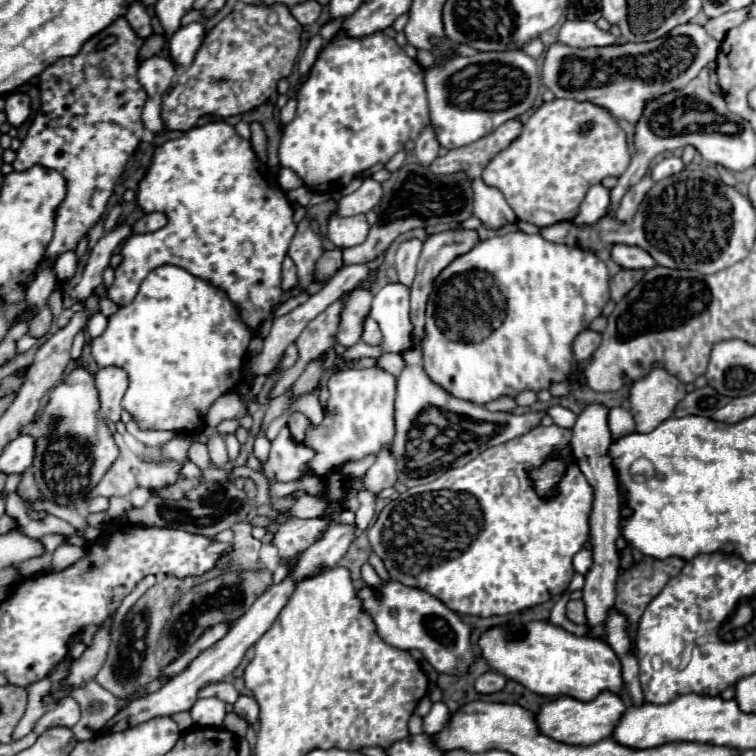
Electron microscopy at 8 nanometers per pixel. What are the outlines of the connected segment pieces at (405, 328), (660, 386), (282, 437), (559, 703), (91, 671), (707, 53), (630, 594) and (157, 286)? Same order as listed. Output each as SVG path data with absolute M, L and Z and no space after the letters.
M388 283L388 285L384 285L374 295L372 311L370 311L370 317L374 317L378 321L380 329L382 329L384 343L378 345L378 347L372 347L372 345L366 345L366 343L356 343L354 347L346 349L346 353L342 355L342 359L344 361L356 361L356 359L362 359L362 357L378 357L382 353L402 353L404 349L412 347L414 339L412 339L412 323L410 323L408 297L410 297L410 289L406 285L402 285L402 283Z
M652 367L650 373L644 379L636 381L630 391L630 411L636 419L636 431L654 431L662 421L672 417L674 407L684 397L684 383L680 383L662 367Z
M282 427L278 437L272 441L272 451L264 465L264 473L270 481L294 481L302 475L302 471L306 469L306 461L310 461L312 457L314 451L296 443L290 437L288 427Z
M602 691L598 697L592 701L578 701L574 697L558 697L546 705L542 705L538 713L538 725L544 735L568 743L568 745L592 745L596 741L602 741L612 735L616 723L626 711L626 703L620 695Z
M108 619L98 633L94 635L92 645L84 651L84 655L72 663L70 667L70 675L66 677L66 681L62 681L62 685L74 685L74 687L82 687L88 681L92 681L98 673L98 669L104 665L106 661L106 653L108 653L108 645L110 645L110 623L112 619Z
M696 23L678 25L670 33L666 33L666 37L658 37L658 41L650 41L650 43L622 43L622 45L586 47L586 49L574 49L562 43L554 43L550 45L550 51L546 51L544 55L542 81L556 97L590 101L594 105L608 109L618 119L636 123L638 117L642 117L642 109L654 97L662 97L670 93L670 89L684 89L700 73L704 65L716 59L718 49L720 49L720 43L712 39L702 25L696 25Z
M646 557L644 561L636 563L632 569L620 573L618 577L618 585L616 585L616 609L622 611L628 619L630 619L630 633L634 635L636 633L636 627L638 627L638 619L642 617L646 605L664 589L666 581L674 575L680 573L684 561L678 559L678 557L670 557L670 559L652 559L652 557Z
M162 265L148 273L130 305L120 307L112 317L108 317L106 331L92 339L90 347L98 367L112 365L128 373L130 385L122 397L122 409L132 415L132 421L140 429L180 431L192 435L206 425L204 417L212 403L242 383L242 365L246 361L252 335L254 329L240 319L238 307L222 289L190 275L182 267Z

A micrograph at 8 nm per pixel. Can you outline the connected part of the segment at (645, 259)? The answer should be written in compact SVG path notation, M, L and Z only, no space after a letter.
M614 245L612 247L612 259L622 265L624 269L650 269L656 265L656 261L646 253L642 247L630 247L630 245Z

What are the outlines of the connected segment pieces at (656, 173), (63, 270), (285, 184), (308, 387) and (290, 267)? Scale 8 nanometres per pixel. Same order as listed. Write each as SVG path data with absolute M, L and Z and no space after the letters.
M674 155L674 157L666 157L666 159L658 161L658 163L652 167L650 175L652 175L654 181L662 181L662 179L666 179L666 177L670 177L670 175L680 173L682 169L684 169L684 161Z
M66 251L58 257L56 261L56 273L58 273L58 281L66 281L70 277L74 277L76 271L76 253L74 251Z
M280 169L278 183L280 183L280 187L284 191L290 191L290 189L296 189L296 187L302 187L304 185L304 181L292 169Z
M322 359L310 361L310 365L304 369L304 373L302 373L302 375L298 377L298 381L294 383L292 393L294 393L294 395L302 395L302 393L306 393L306 391L312 391L312 389L318 385L320 377L322 377L322 369L324 369Z
M286 255L284 263L282 263L282 289L284 289L284 291L292 289L292 287L296 285L296 281L298 281L298 277L296 277L294 261L292 261L292 259Z

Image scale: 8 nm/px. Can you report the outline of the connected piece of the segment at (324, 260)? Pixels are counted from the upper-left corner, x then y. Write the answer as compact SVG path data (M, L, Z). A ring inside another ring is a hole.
M324 251L324 255L316 263L316 279L328 279L338 269L342 269L342 255L340 255L340 251Z

